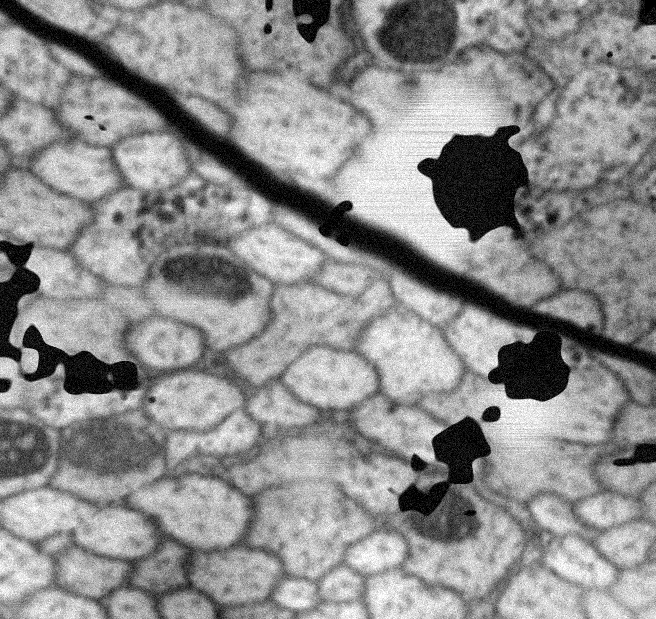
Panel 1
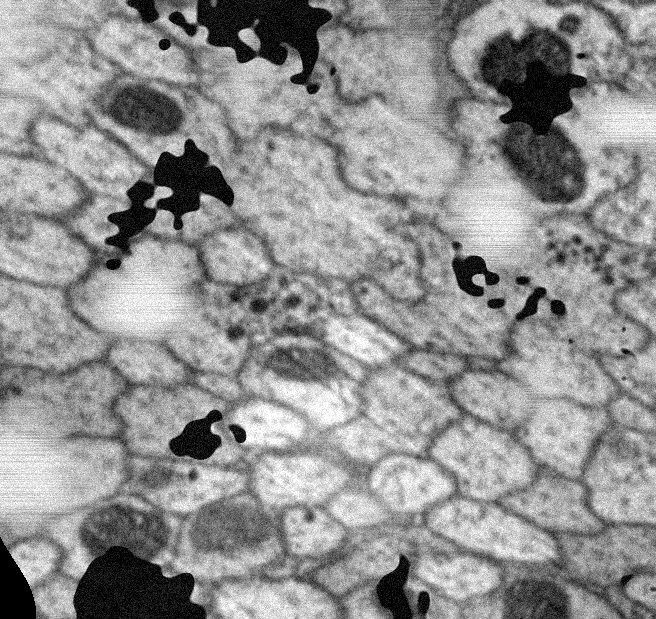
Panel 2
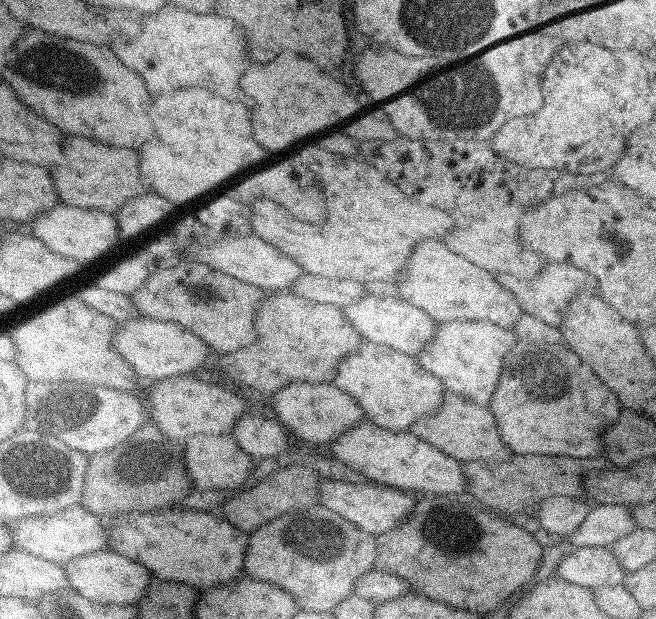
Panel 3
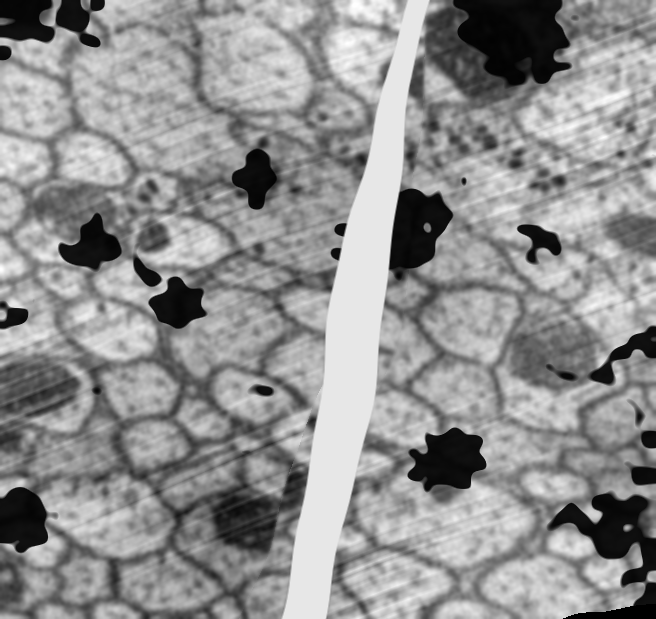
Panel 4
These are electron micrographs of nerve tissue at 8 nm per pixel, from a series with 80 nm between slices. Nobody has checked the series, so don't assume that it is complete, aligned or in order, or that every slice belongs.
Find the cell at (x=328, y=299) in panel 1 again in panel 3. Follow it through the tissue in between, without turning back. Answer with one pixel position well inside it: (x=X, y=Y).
(x=302, y=340)

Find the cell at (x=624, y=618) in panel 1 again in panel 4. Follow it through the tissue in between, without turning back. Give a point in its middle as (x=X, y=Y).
(x=608, y=572)

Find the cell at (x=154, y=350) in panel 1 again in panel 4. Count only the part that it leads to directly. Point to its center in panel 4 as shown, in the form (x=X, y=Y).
(x=114, y=333)

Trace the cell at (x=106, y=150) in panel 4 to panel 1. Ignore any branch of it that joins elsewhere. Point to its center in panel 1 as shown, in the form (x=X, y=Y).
(x=152, y=161)

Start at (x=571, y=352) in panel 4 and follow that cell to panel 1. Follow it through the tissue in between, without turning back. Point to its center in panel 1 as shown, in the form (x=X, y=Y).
(x=568, y=395)

